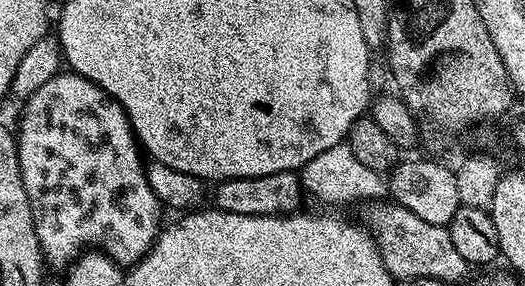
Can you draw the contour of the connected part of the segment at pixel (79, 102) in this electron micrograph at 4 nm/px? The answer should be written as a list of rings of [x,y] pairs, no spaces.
[[[61,70],[53,78],[49,78],[49,82],[45,82],[45,86],[37,86],[37,90],[33,90],[33,94],[26,97],[24,104],[27,105],[23,108],[23,117],[19,120],[19,128],[17,127],[21,182],[25,186],[25,194],[31,203],[37,238],[39,239],[39,245],[43,251],[44,261],[46,261],[50,267],[52,264],[53,267],[62,268],[63,270],[66,269],[84,249],[88,246],[94,246],[98,251],[109,257],[115,264],[120,266],[134,266],[138,264],[139,261],[147,255],[147,251],[155,245],[155,239],[157,239],[161,231],[159,219],[162,218],[163,212],[165,213],[165,208],[157,198],[157,194],[153,194],[153,190],[149,186],[145,167],[145,156],[141,151],[141,144],[139,140],[136,139],[135,131],[131,128],[131,123],[123,107],[121,107],[108,92],[101,90],[101,86],[89,82],[89,78],[78,76],[76,72],[70,70]]]

